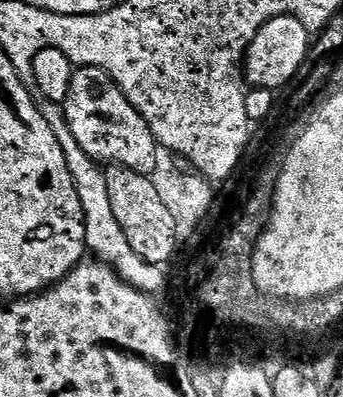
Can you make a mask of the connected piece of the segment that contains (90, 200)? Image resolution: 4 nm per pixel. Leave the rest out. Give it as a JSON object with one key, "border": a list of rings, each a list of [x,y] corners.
{"border":[[[47,101],[39,104],[42,117],[50,129],[54,129],[54,137],[58,137],[58,145],[62,145],[62,153],[66,153],[66,165],[70,169],[70,177],[74,181],[74,189],[78,193],[78,201],[82,205],[84,214],[87,250],[104,251],[103,262],[109,263],[111,259],[116,259],[116,263],[124,263],[124,259],[132,259],[134,249],[126,239],[123,229],[117,226],[114,212],[110,207],[109,194],[106,191],[105,168],[97,160],[92,159],[74,141],[74,133],[70,133],[70,125],[64,116],[64,108],[59,103],[50,103]]]}

